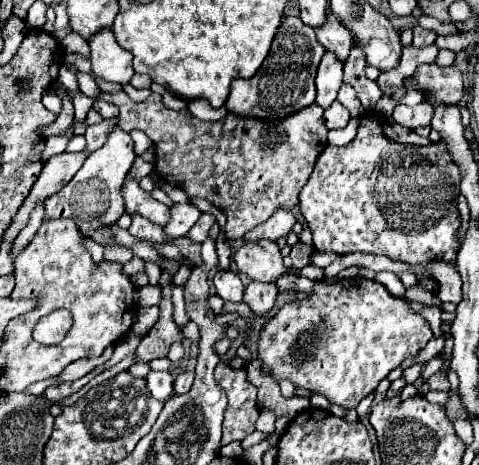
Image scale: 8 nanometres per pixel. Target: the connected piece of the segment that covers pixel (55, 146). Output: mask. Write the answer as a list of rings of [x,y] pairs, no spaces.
[[[68,130],[66,136],[46,138],[46,148],[44,148],[44,152],[42,152],[42,164],[46,164],[46,160],[48,160],[50,156],[56,156],[56,154],[64,152],[64,150],[66,150],[66,144],[68,144],[68,140],[70,140],[70,136],[72,136],[72,130]]]

